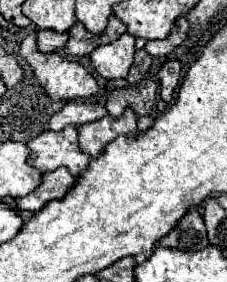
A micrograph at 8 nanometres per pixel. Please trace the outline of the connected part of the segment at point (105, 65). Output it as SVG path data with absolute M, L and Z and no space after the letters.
M122 34L114 42L98 46L90 54L90 58L92 58L92 64L94 64L96 72L102 78L116 80L116 78L126 78L128 76L128 70L134 62L134 52L136 52L134 36Z

